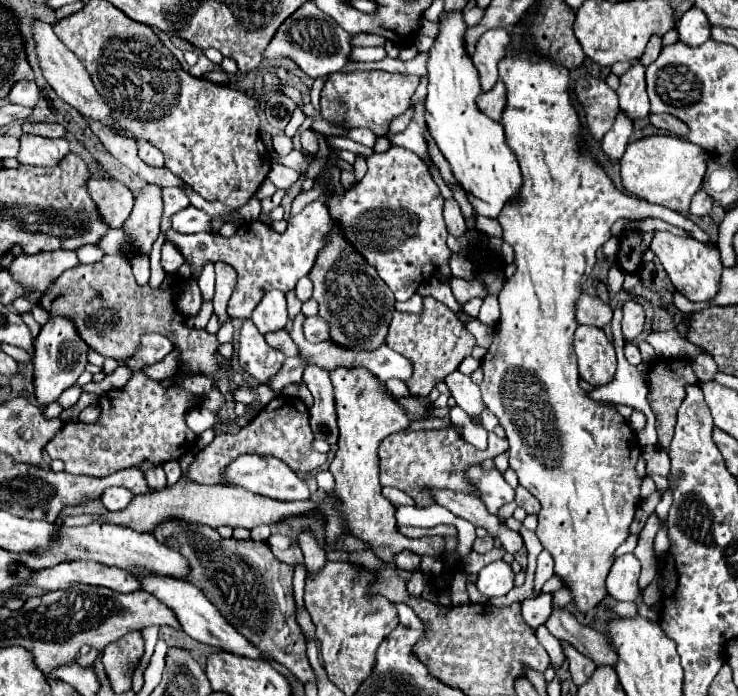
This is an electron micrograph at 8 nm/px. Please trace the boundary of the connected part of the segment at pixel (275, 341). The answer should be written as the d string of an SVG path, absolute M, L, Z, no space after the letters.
M286 329L276 331L276 333L268 333L268 335L266 335L266 343L268 343L272 349L282 351L286 357L296 357L296 355L298 355L298 347L294 345L294 341L292 341L292 337L288 335Z

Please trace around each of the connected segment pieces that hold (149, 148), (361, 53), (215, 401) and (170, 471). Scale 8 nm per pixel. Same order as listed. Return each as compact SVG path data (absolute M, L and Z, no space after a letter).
M138 141L138 155L140 155L140 159L144 159L146 165L152 165L152 167L164 165L164 155L148 141Z
M356 47L352 61L380 61L386 57L384 47Z
M212 391L210 395L204 397L204 405L206 405L210 411L218 411L224 403L226 403L226 399L224 399L224 395L222 395L220 391Z
M178 461L166 463L164 465L164 471L166 471L166 477L168 477L168 485L174 485L182 477L182 469L180 469L180 463Z

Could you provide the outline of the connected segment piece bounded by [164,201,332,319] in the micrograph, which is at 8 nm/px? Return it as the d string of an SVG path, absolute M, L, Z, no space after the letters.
M322 201L308 203L300 213L288 219L286 233L276 233L270 225L260 221L246 221L238 227L232 237L222 237L218 233L194 233L182 235L174 229L166 231L164 241L176 245L184 255L184 261L190 265L192 275L200 275L202 267L210 263L228 263L238 271L238 283L228 301L228 315L248 319L256 305L262 301L264 293L270 289L290 291L296 287L296 281L308 275L316 263L320 247L326 245L326 239L332 233L332 219Z

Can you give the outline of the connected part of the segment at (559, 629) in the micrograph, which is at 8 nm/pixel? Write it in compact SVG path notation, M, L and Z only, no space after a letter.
M554 607L550 619L546 621L546 627L554 637L568 641L574 649L578 649L580 653L590 657L596 663L596 667L602 667L602 665L614 667L616 665L618 655L612 649L612 645L608 643L608 637L592 627L580 625L576 621L576 617L570 615L568 611Z

